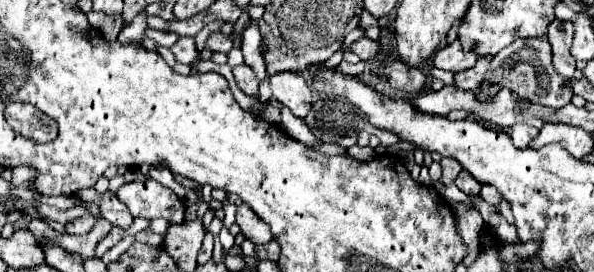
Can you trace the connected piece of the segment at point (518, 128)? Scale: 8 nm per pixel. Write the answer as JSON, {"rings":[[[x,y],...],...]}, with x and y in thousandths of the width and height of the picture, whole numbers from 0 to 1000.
{"rings":[[[869,452],[859,482],[859,504],[872,548],[886,548],[902,496],[906,496],[906,474],[896,460],[886,460],[886,452]]]}

